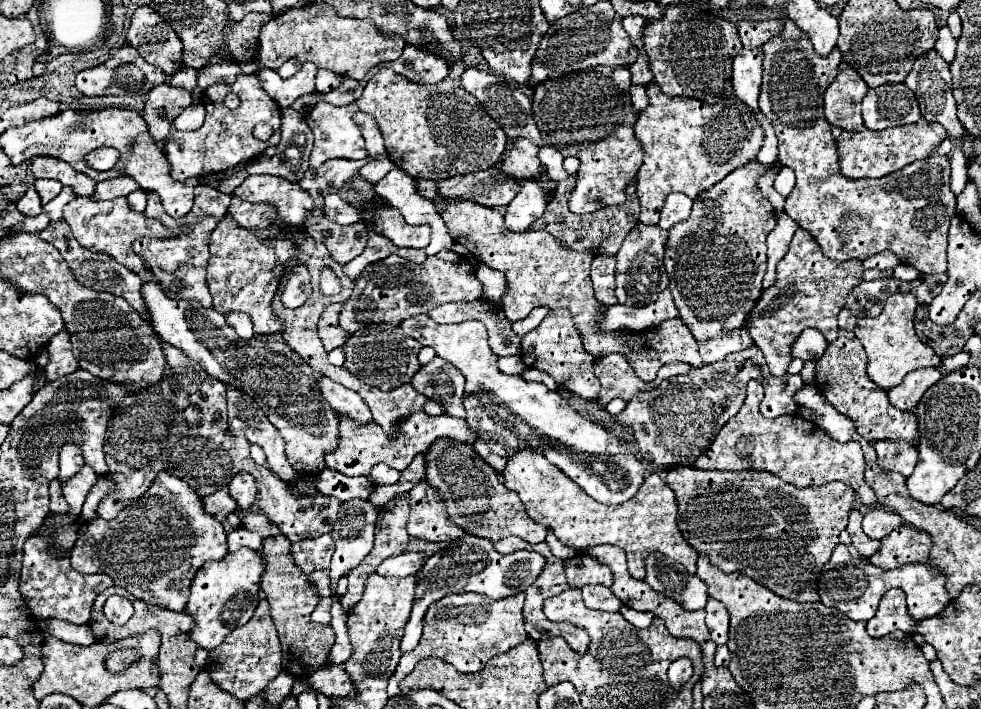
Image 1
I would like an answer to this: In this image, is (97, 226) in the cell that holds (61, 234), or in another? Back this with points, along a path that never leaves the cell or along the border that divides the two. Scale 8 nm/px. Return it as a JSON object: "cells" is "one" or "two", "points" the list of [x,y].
{"cells":"two","points":[[63,219],[70,225],[73,237],[79,242],[79,245],[95,253],[107,254],[131,270]]}

